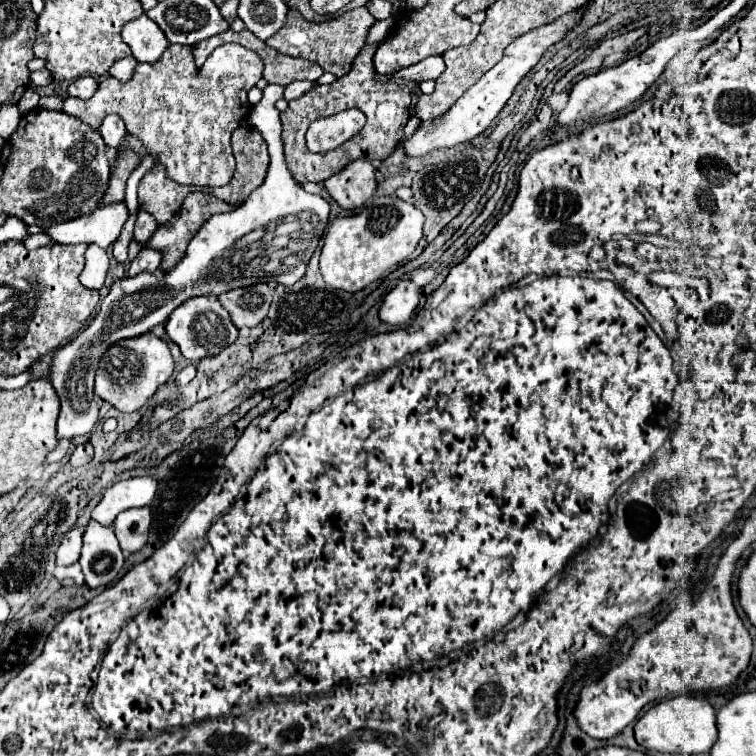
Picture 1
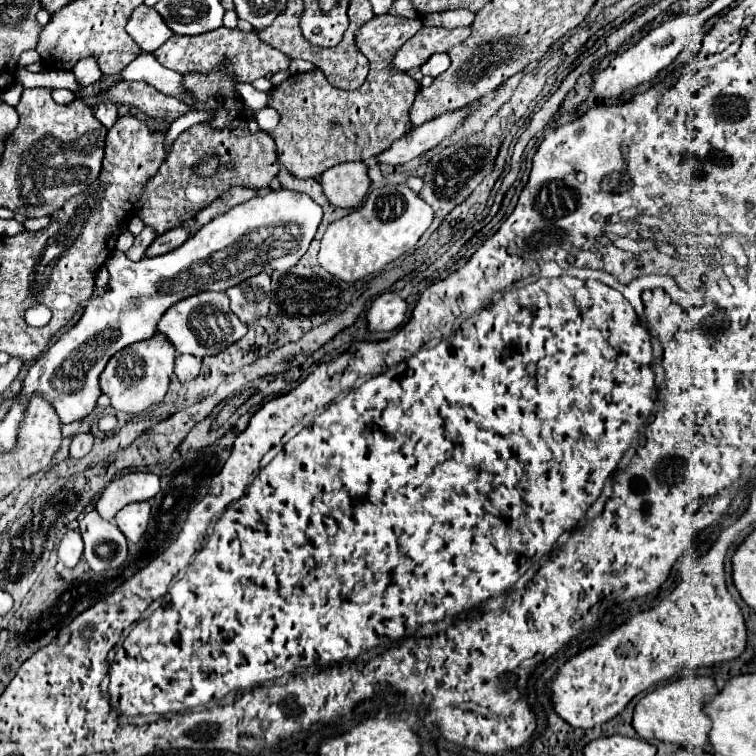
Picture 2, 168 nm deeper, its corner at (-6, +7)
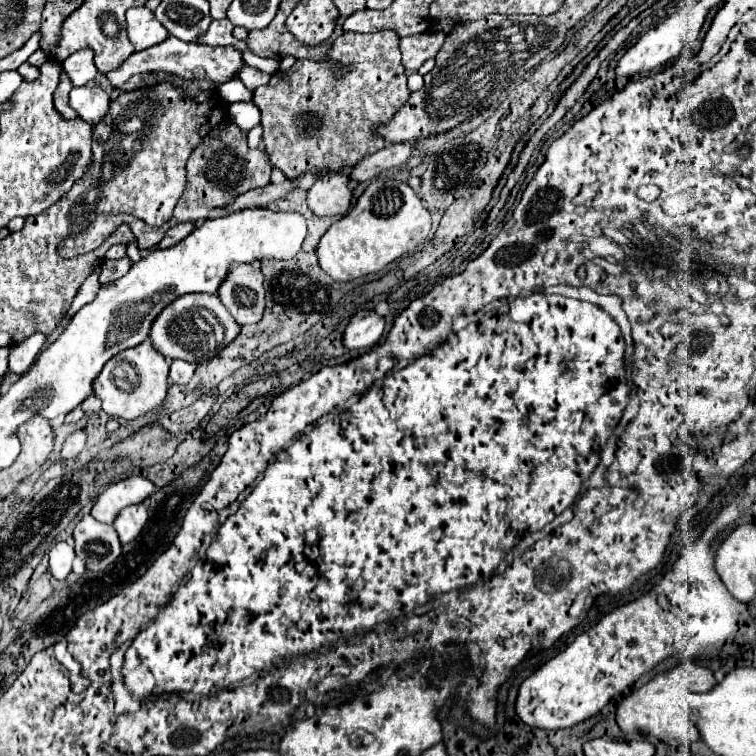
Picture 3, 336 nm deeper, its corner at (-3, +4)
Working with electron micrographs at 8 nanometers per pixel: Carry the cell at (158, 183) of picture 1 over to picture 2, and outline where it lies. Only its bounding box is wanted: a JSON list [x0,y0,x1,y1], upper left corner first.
[134,117,276,235]

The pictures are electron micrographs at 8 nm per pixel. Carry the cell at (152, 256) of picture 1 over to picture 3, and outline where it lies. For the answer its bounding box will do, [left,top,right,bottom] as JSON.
[157,222,195,248]

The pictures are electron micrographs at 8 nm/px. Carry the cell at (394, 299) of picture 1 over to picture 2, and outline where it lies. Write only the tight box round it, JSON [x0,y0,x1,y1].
[368,293,408,331]

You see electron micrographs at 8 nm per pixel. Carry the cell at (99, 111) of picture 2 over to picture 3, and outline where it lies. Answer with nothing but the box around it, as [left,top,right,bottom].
[71,86,109,124]

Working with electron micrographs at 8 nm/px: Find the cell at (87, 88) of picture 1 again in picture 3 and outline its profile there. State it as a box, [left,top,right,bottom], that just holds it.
[63,48,97,86]

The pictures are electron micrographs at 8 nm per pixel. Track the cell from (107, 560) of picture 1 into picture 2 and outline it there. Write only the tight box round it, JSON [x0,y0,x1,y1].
[80,511,126,573]

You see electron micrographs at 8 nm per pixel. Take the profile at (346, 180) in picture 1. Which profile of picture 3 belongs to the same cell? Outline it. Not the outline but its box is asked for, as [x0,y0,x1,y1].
[307,172,353,216]

